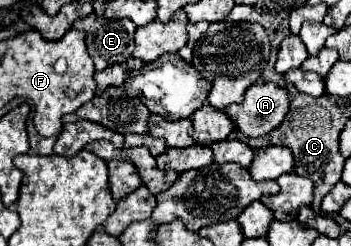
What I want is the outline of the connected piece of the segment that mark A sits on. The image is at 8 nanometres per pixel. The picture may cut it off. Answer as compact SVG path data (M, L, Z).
M258 81L244 93L242 103L234 103L224 111L234 119L236 127L248 137L262 137L278 129L288 115L290 101L286 87Z

